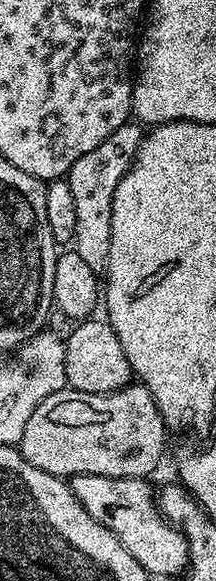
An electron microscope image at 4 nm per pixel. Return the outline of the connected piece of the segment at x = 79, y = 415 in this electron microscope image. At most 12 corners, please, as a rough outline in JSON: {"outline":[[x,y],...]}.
{"outline":[[147,386],[64,388],[29,416],[37,468],[147,478],[169,431]]}

